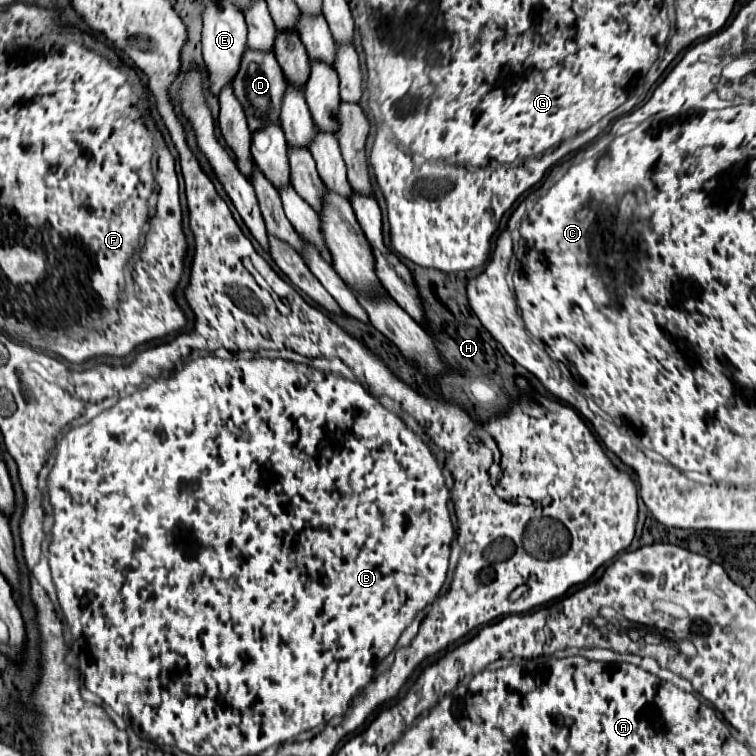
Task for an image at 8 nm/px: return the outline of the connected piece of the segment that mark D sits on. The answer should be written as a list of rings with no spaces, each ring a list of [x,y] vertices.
[[[246,49],[242,65],[238,75],[234,77],[234,95],[240,101],[248,127],[254,133],[254,129],[262,129],[262,125],[278,125],[278,105],[282,105],[282,89],[286,89],[286,77],[274,57],[274,53],[260,53]]]

